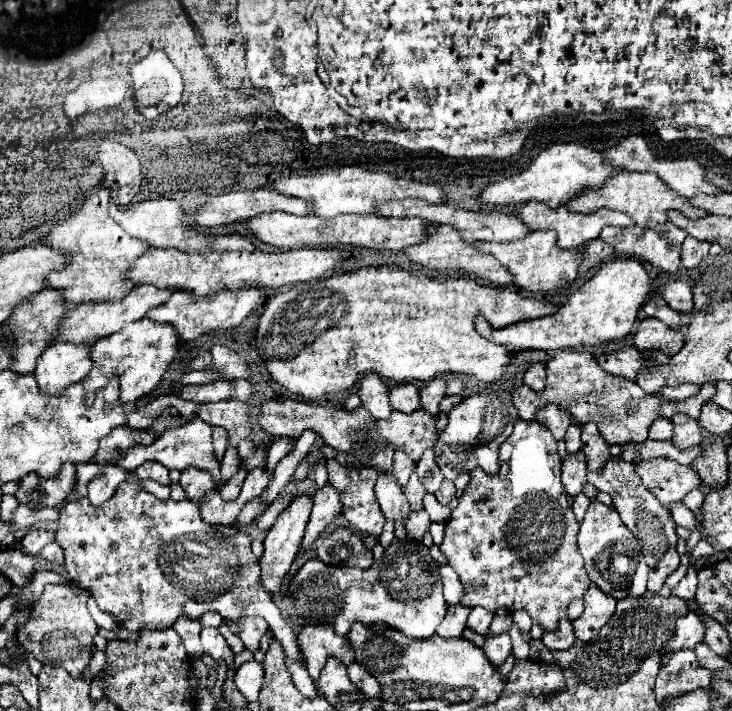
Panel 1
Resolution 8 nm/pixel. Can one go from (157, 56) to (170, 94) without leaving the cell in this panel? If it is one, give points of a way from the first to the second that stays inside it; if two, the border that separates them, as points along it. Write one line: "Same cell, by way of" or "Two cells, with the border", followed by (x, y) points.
Same cell, by way of (172, 88)

